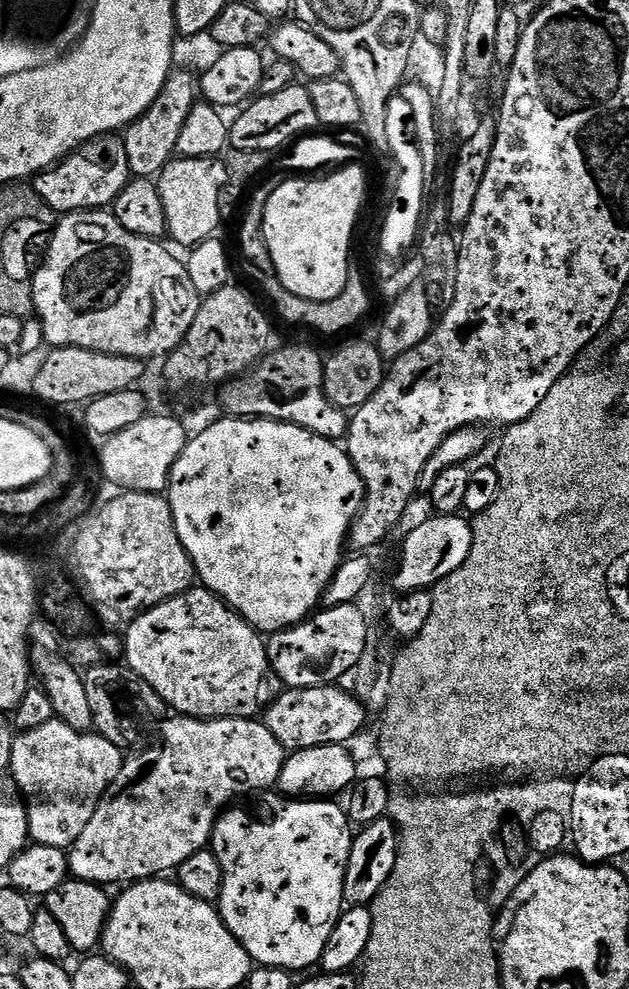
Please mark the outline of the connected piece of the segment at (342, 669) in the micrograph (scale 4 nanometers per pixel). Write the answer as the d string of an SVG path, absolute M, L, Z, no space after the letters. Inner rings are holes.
M359 603L325 607L293 628L284 628L267 637L268 661L276 679L285 689L323 688L335 685L352 672L366 650L370 625Z

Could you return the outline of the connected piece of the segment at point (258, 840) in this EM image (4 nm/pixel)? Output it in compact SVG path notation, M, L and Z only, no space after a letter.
M288 798L283 801L285 804L273 814L269 820L255 820L244 808L229 807L220 813L220 819L216 821L212 838L210 841L210 850L222 862L222 894L218 901L220 917L226 922L230 934L242 942L242 946L250 954L250 958L257 965L265 968L287 968L289 970L296 968L310 968L321 963L323 951L326 949L327 939L331 937L331 932L335 929L340 920L344 903L344 879L346 878L346 866L350 858L350 850L354 839L354 828L348 818L348 813L343 807L340 808L328 798Z

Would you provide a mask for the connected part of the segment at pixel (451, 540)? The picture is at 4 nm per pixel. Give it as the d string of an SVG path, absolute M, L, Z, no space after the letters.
M436 514L433 520L424 520L404 540L400 565L396 568L396 592L423 592L431 589L442 578L454 574L466 562L472 545L472 526L460 514Z

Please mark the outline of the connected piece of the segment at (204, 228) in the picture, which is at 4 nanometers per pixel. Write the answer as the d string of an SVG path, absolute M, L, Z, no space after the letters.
M207 156L173 158L161 170L158 183L162 194L162 206L166 210L168 236L178 243L185 244L191 250L204 240L211 240L217 235L216 227L220 224L220 199L224 188L229 187L228 165L223 159Z

